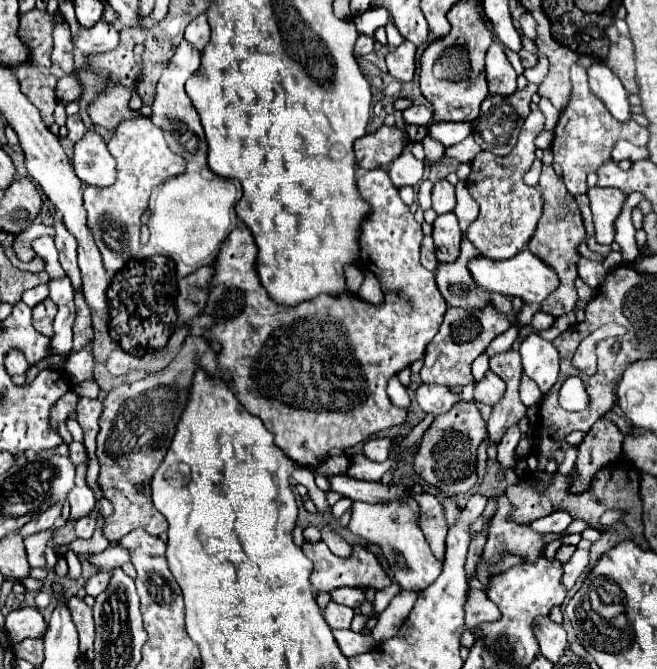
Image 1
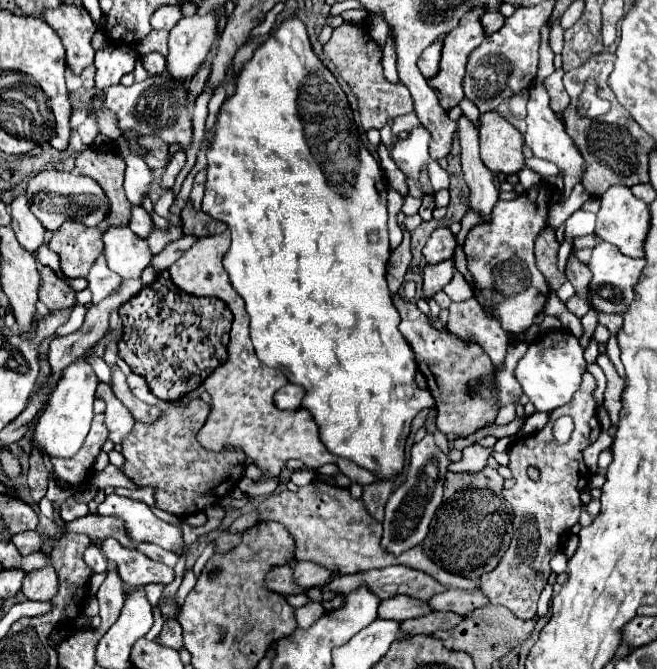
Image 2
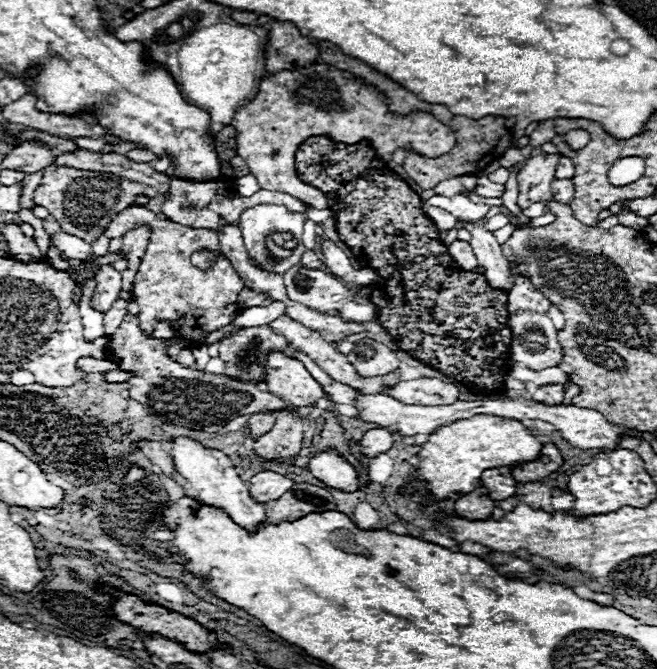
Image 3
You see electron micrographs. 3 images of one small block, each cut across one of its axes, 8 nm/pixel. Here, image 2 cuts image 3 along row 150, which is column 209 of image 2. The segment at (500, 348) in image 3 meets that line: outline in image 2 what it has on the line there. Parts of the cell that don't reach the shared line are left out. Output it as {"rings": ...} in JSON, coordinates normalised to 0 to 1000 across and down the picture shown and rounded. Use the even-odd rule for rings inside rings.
{"rings":[[[253,407],[240,410],[234,425],[183,457],[189,499],[180,511],[180,532],[204,559],[222,565],[237,595],[274,598],[344,541],[353,466],[332,445],[298,445],[277,436],[253,413]]]}

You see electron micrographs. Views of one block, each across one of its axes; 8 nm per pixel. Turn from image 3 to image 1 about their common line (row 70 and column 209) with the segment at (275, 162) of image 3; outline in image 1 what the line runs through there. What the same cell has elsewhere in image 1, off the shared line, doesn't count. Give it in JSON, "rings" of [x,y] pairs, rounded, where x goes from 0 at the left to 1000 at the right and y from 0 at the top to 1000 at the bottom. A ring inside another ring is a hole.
{"rings":[[[569,251],[569,254],[554,257],[554,260],[548,263],[548,269],[545,269],[545,284],[548,284],[551,296],[560,299],[560,305],[566,308],[566,317],[560,320],[560,326],[557,326],[554,335],[551,335],[548,383],[551,383],[551,395],[557,395],[557,404],[563,404],[566,410],[575,410],[575,419],[578,419],[578,425],[581,425],[584,442],[588,442],[581,454],[569,457],[569,454],[560,454],[560,451],[554,451],[554,448],[548,448],[548,445],[536,445],[536,442],[511,442],[511,445],[508,445],[508,442],[496,442],[496,439],[493,439],[493,442],[484,442],[484,445],[478,445],[478,448],[472,448],[472,451],[460,451],[460,454],[454,454],[454,457],[444,457],[444,460],[432,460],[432,457],[420,454],[420,451],[405,439],[405,433],[399,430],[399,425],[396,425],[396,419],[393,419],[393,410],[390,410],[390,377],[393,377],[393,371],[390,371],[390,365],[387,365],[384,347],[381,347],[371,335],[362,335],[362,338],[350,347],[350,353],[341,359],[341,365],[338,365],[338,371],[335,371],[335,380],[332,380],[332,386],[329,386],[329,392],[326,392],[326,413],[323,413],[323,419],[320,419],[320,425],[317,425],[317,430],[320,430],[320,436],[317,436],[317,454],[314,454],[314,460],[307,463],[307,469],[304,469],[301,475],[295,475],[292,484],[289,484],[289,499],[292,499],[292,502],[301,502],[301,499],[304,499],[304,502],[311,502],[314,508],[332,511],[332,514],[338,517],[335,526],[332,526],[335,565],[338,565],[338,568],[347,568],[347,571],[353,568],[353,583],[356,583],[362,601],[365,601],[381,619],[393,622],[393,625],[402,631],[402,637],[417,649],[417,664],[420,664],[441,688],[447,688],[454,697],[463,697],[463,700],[481,700],[484,694],[490,694],[505,670],[536,670],[536,667],[542,667],[542,664],[560,658],[566,649],[572,649],[572,646],[578,646],[578,643],[588,643],[588,640],[594,640],[594,637],[606,637],[606,634],[615,634],[615,631],[618,631],[621,613],[618,613],[618,610],[606,610],[606,607],[600,607],[600,604],[594,601],[594,595],[591,595],[591,589],[588,589],[588,574],[591,574],[591,568],[594,568],[600,559],[606,559],[615,547],[624,547],[627,541],[633,541],[636,535],[645,532],[645,523],[648,523],[648,517],[654,514],[654,508],[664,502],[664,496],[667,496],[667,490],[670,490],[670,484],[673,484],[673,472],[676,472],[676,466],[679,466],[679,451],[676,451],[670,433],[664,430],[664,419],[661,419],[664,413],[661,413],[661,407],[648,404],[648,401],[639,395],[639,362],[642,362],[642,356],[645,356],[642,341],[639,341],[639,335],[630,329],[630,323],[624,320],[621,308],[609,299],[606,284],[603,284],[603,278],[597,275],[597,269],[594,269],[588,251]]]}

